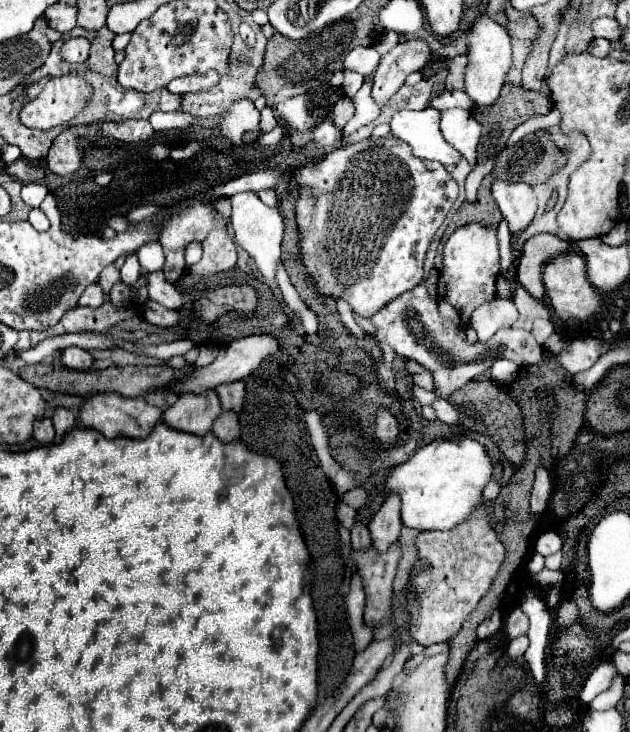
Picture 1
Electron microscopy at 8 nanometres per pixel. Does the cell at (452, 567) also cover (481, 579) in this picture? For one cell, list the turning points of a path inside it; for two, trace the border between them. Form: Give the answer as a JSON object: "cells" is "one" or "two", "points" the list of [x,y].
{"cells":"one","points":[[462,585]]}

